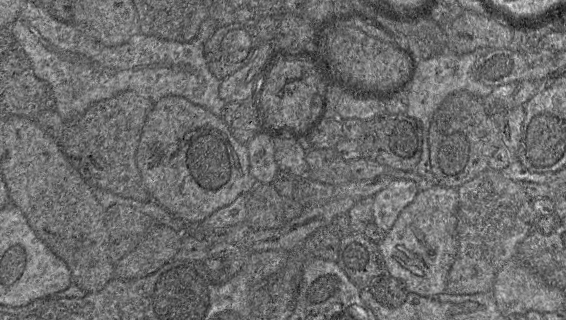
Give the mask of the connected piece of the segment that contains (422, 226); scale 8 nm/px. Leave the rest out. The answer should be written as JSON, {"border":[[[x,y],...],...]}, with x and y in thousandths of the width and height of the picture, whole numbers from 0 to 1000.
{"border":[[[744,588],[668,763],[687,859],[708,878],[723,916],[772,928],[788,909],[792,856],[809,791],[809,628],[807,588]]]}

